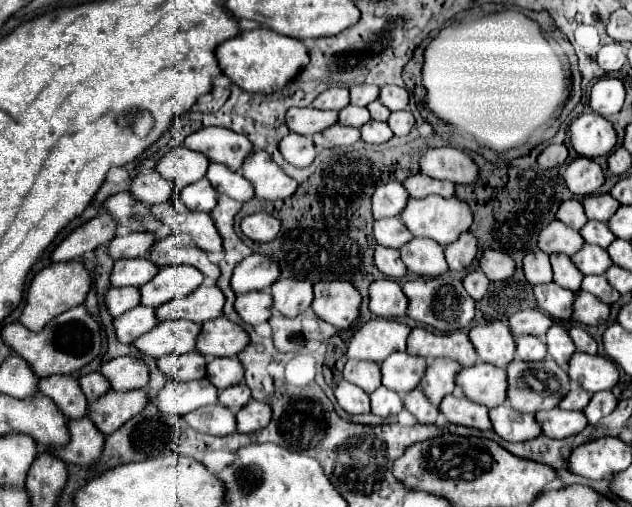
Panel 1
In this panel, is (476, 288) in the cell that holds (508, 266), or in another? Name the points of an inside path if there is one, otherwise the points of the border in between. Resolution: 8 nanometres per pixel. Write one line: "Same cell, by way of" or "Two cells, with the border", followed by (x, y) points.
Two cells, with the border (475, 266), (479, 268), (479, 270), (482, 271), (482, 273), (486, 275), (486, 277), (491, 282)

